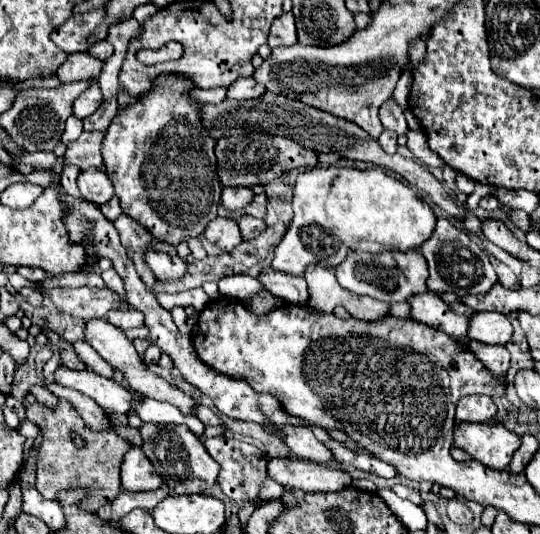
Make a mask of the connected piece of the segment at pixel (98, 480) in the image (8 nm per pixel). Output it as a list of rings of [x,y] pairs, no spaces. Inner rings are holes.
[[[62,401],[58,409],[50,409],[38,403],[32,403],[26,409],[26,419],[36,423],[42,431],[42,443],[40,443],[40,459],[36,469],[36,489],[46,499],[56,499],[56,493],[60,489],[68,487],[84,487],[88,491],[88,497],[84,499],[84,509],[98,511],[102,505],[112,503],[120,493],[120,465],[124,453],[130,449],[130,445],[118,437],[116,433],[94,433],[90,431],[76,409],[70,407],[70,403]],[[70,433],[78,433],[84,439],[84,447],[76,447]]]

